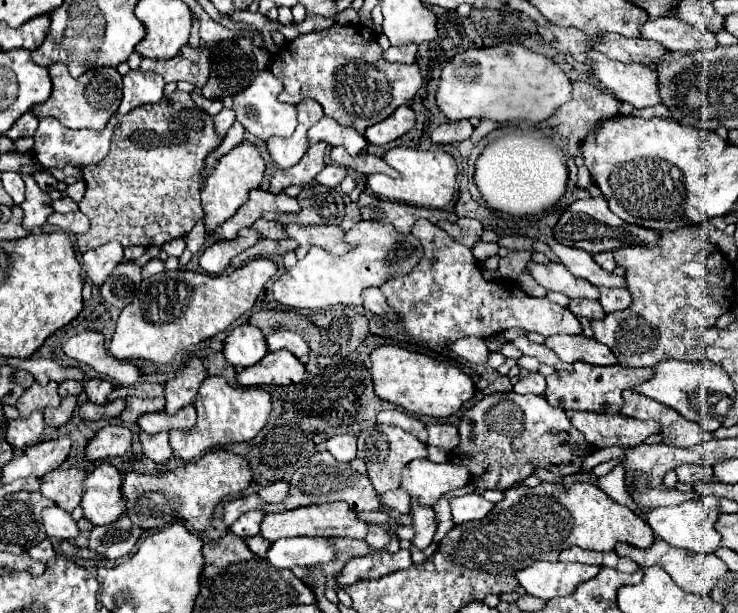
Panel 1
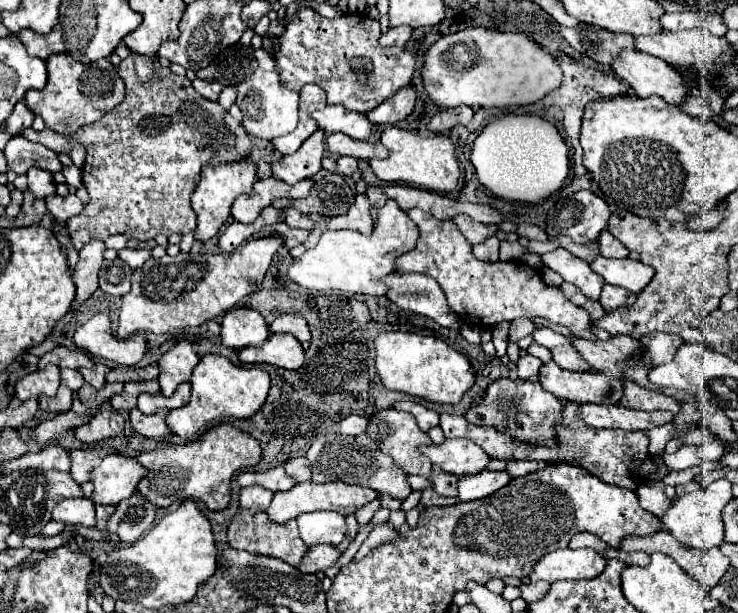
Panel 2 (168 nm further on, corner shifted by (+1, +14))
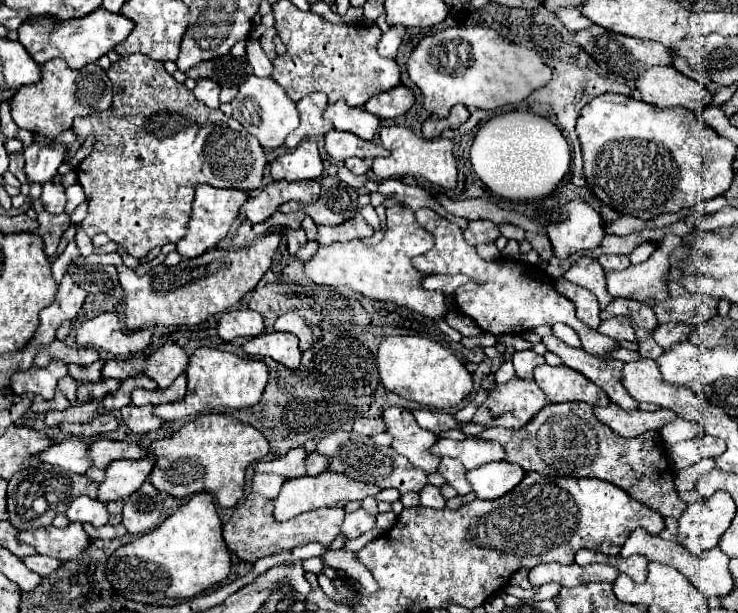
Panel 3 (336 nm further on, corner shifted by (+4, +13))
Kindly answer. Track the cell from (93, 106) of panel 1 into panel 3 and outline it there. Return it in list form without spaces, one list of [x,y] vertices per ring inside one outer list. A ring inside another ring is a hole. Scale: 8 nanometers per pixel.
[[[57,57],[41,65],[41,81],[37,85],[25,85],[17,91],[17,95],[13,95],[11,115],[13,115],[13,121],[23,129],[29,129],[33,133],[43,133],[47,137],[57,137],[63,131],[71,129],[75,117],[85,117],[85,115],[107,111],[111,103],[113,103],[113,83],[107,79],[107,73],[97,63],[89,63],[83,69],[71,69],[67,67],[65,59]]]

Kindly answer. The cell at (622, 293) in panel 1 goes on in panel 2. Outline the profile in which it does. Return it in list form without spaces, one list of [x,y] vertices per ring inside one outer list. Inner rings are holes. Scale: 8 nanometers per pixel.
[[[610,284],[604,286],[602,296],[600,296],[600,304],[606,314],[610,314],[612,310],[616,310],[620,306],[630,306],[630,304],[634,304],[634,300],[636,300],[636,294],[630,294],[628,290],[622,290],[622,288],[616,288]]]

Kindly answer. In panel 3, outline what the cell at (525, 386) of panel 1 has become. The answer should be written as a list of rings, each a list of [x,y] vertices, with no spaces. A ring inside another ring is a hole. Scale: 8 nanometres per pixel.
[[[515,351],[513,353],[513,367],[515,367],[517,377],[521,377],[521,379],[531,379],[533,369],[543,363],[545,363],[545,359],[541,355],[537,355],[535,351]]]

